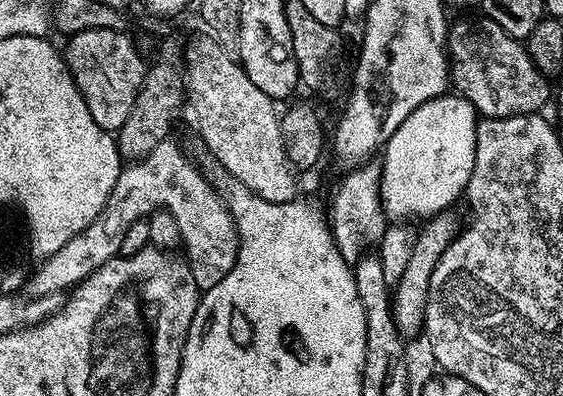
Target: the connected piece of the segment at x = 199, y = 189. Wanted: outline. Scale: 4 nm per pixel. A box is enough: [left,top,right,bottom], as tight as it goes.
[24,138,238,300]

